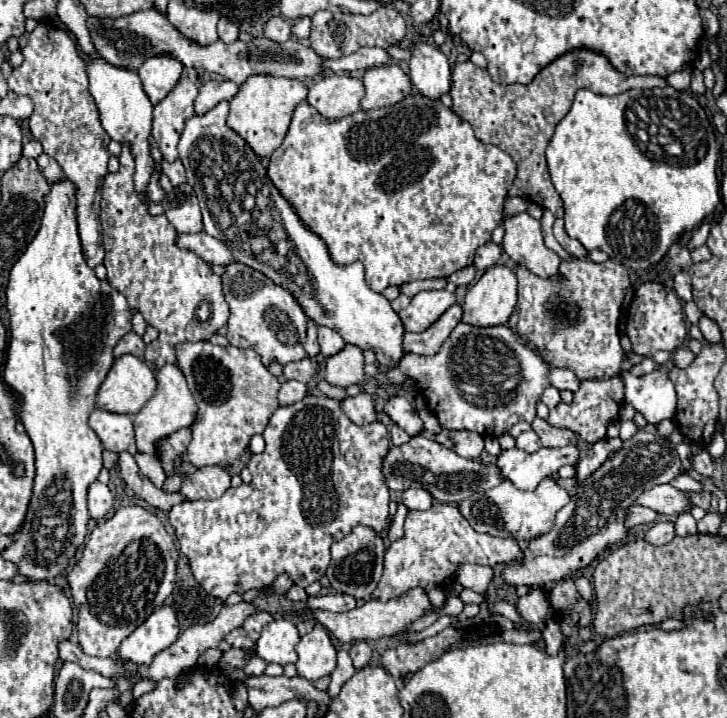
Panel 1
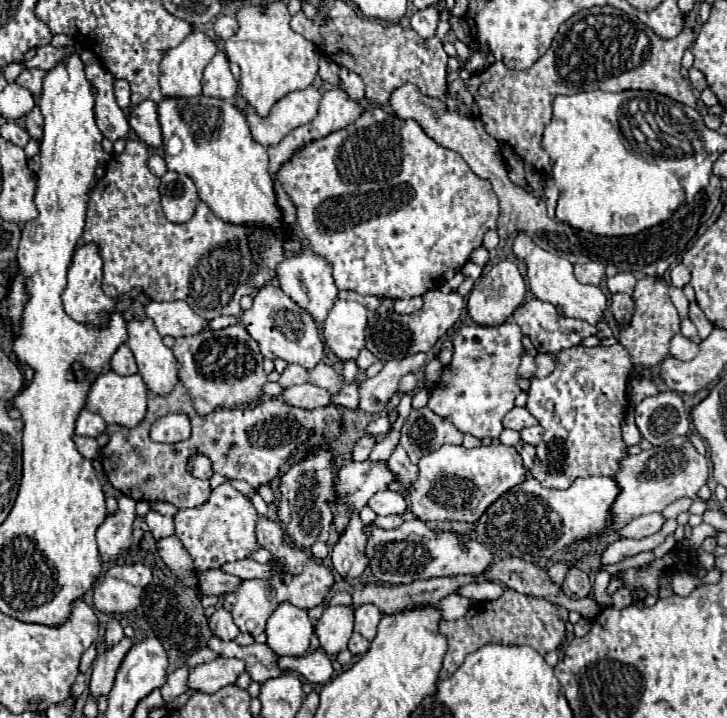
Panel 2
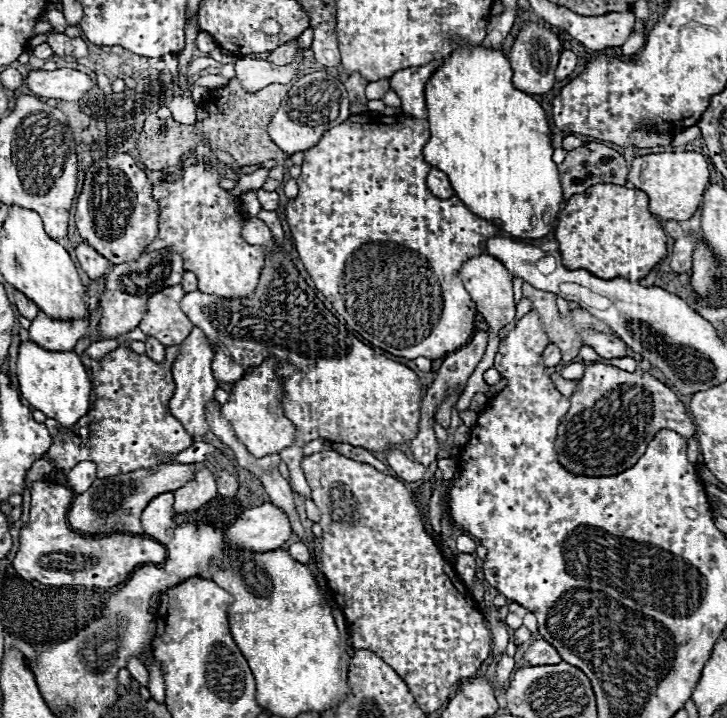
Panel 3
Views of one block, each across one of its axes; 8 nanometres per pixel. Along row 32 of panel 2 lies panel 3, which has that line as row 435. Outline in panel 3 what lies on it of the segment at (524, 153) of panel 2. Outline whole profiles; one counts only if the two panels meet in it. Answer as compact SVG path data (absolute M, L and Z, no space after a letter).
M594 362L576 382L578 386L568 398L570 410L558 426L554 444L558 462L576 476L614 476L632 468L660 430L674 430L686 442L696 434L678 396L644 370L626 372Z

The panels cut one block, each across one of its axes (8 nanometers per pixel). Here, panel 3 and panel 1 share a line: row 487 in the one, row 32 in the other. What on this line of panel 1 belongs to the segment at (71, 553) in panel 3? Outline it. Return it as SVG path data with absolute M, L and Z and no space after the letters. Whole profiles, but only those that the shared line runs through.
M44 20L38 22L38 28L30 34L28 44L22 48L24 62L14 68L8 76L8 86L16 94L24 94L34 102L34 112L30 116L30 132L44 146L44 152L56 158L64 176L78 186L78 232L82 240L82 252L86 264L96 268L104 260L102 228L100 228L100 198L102 198L102 180L108 174L108 142L98 108L88 92L88 76L84 68L84 58L78 54L76 40L62 28L56 28Z

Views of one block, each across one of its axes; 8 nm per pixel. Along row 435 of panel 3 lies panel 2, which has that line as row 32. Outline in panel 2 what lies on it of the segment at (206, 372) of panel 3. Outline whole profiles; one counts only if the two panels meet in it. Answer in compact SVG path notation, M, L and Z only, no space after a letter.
M194 28L160 64L162 96L198 96L202 90L202 70L216 52L216 40Z

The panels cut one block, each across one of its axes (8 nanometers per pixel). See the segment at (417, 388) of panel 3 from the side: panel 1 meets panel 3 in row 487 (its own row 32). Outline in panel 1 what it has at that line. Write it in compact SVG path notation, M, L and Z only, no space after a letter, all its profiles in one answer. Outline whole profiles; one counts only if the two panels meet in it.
M304 16L304 18L294 20L294 24L292 24L292 34L294 34L296 38L308 38L308 34L310 34L310 18Z

